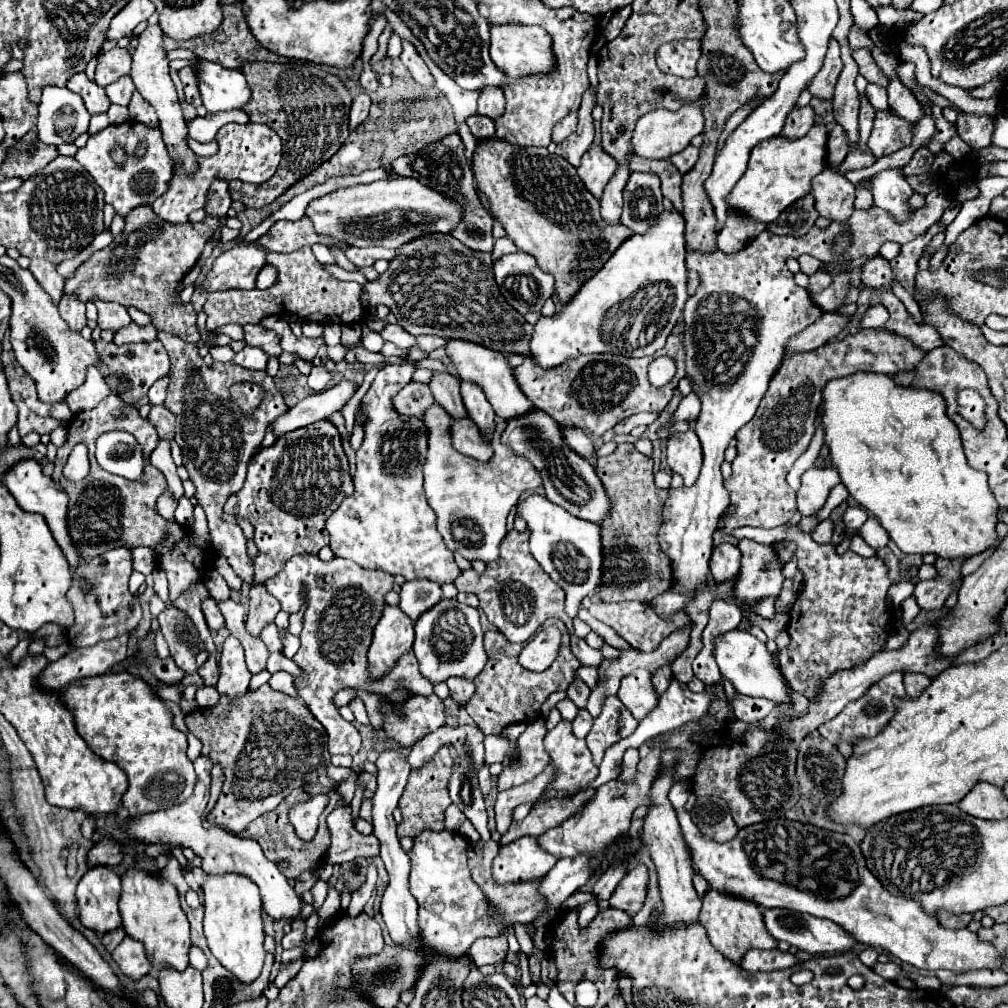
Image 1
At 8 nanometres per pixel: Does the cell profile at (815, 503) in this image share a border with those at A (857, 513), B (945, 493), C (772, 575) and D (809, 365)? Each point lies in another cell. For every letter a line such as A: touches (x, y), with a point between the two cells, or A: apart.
A: apart
B: touches (837, 471)
C: apart
D: touches (795, 501)

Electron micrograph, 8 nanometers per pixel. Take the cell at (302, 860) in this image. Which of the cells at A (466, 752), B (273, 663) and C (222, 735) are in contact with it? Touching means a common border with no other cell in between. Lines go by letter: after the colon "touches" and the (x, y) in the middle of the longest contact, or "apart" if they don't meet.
A: apart
B: apart
C: touches (258, 816)

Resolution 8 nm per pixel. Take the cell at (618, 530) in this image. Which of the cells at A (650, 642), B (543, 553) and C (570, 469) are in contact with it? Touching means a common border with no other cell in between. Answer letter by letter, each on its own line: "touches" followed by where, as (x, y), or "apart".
A: touches (625, 601)
B: touches (601, 554)
C: touches (605, 493)

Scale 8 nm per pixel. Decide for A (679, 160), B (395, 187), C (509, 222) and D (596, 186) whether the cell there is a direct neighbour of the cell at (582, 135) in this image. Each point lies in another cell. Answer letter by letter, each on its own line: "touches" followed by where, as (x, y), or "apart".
A: apart
B: apart
C: touches (567, 160)
D: touches (583, 154)

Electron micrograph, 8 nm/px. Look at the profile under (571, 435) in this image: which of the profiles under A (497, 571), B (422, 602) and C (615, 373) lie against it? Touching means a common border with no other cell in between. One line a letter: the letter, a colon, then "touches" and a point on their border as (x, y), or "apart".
A: apart
B: apart
C: touches (581, 430)

